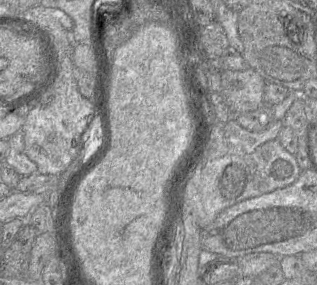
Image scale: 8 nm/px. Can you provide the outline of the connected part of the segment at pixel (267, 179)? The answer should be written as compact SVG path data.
M278 139L265 142L244 157L247 157L261 194L291 185L301 173L296 157Z

